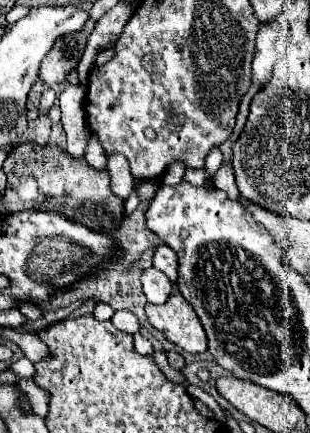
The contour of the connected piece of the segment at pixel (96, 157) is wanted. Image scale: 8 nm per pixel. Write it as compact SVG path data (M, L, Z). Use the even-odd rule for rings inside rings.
M89 134L89 144L87 144L87 150L85 150L85 158L89 162L89 166L93 166L95 170L105 170L107 168L107 158L105 158L105 152L101 150L101 142L97 142L97 134Z

